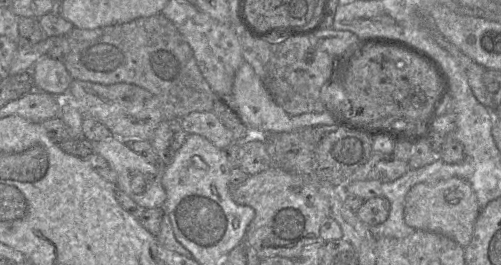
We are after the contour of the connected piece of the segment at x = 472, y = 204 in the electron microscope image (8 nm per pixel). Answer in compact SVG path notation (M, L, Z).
M459 177L441 180L434 184L416 184L405 196L404 221L408 226L415 230L443 234L464 248L472 239L479 212L480 208L473 188L466 179Z

